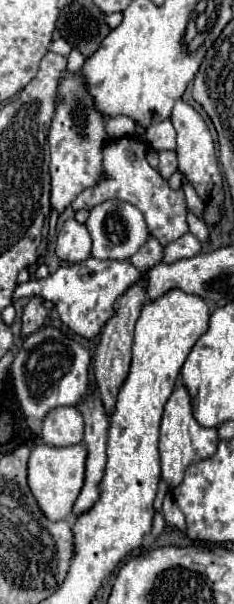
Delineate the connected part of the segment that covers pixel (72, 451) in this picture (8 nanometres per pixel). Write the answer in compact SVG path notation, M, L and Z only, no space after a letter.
M39 443L33 447L29 457L29 487L47 519L61 521L67 519L67 515L71 515L73 503L79 497L85 483L85 459L87 459L85 443L69 447L51 447Z

